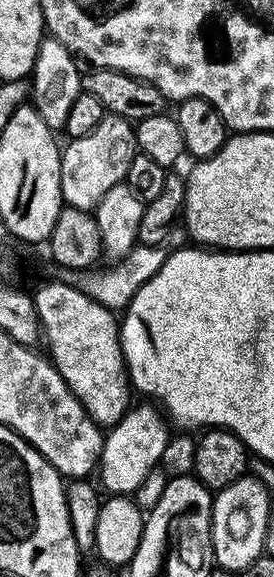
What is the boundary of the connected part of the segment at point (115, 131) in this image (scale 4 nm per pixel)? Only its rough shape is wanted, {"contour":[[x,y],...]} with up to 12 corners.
{"contour":[[107,116],[64,149],[63,199],[97,210],[138,156],[135,122]]}

